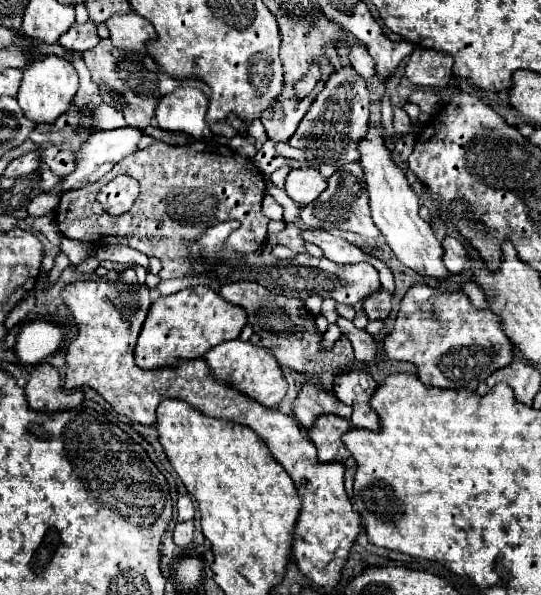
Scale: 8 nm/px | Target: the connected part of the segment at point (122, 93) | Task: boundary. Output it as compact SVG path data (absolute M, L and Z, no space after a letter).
M101 39L101 43L89 51L85 51L85 63L91 71L93 81L99 87L109 87L111 91L117 93L117 99L123 99L121 103L121 113L127 121L127 125L131 127L139 127L145 129L151 125L151 119L155 117L155 109L157 103L171 91L175 91L177 87L199 87L207 97L211 95L211 89L207 83L197 81L197 79L175 79L169 73L161 71L157 67L157 63L141 53L133 53L133 51L123 51L113 47L111 39Z

